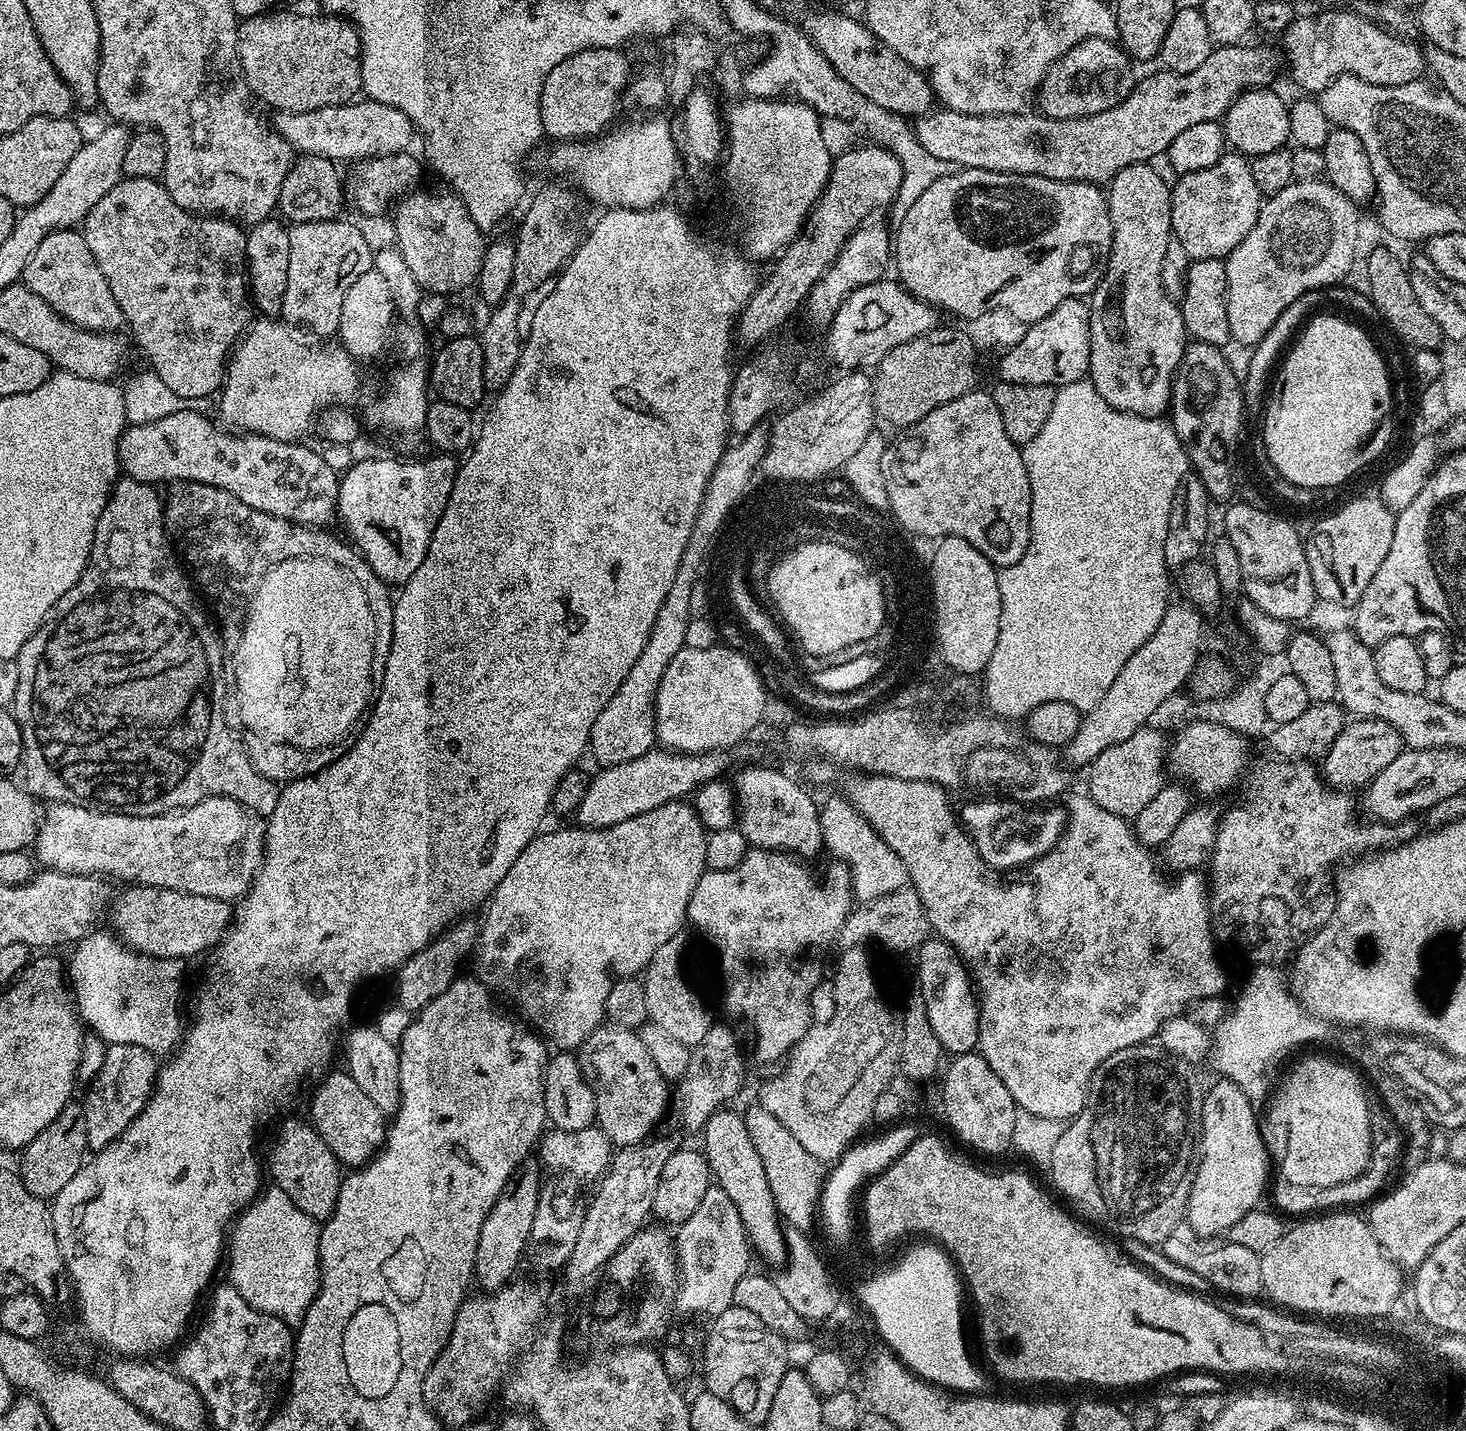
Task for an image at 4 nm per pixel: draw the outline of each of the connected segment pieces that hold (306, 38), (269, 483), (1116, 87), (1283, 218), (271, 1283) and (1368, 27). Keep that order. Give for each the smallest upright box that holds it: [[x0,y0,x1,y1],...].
[[236,10,362,112],[119,411,340,526],[1036,39,1138,120],[1224,179,1361,346],[226,1187,320,1326],[1282,12,1426,94]]

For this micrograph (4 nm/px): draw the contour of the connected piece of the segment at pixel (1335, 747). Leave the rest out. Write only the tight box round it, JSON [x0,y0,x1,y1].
[1322,719,1405,790]

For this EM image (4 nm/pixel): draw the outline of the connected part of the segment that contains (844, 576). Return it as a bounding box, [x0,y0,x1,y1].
[770,544,880,654]

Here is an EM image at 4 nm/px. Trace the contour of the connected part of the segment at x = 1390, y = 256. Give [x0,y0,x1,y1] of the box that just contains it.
[1368,248,1445,349]

